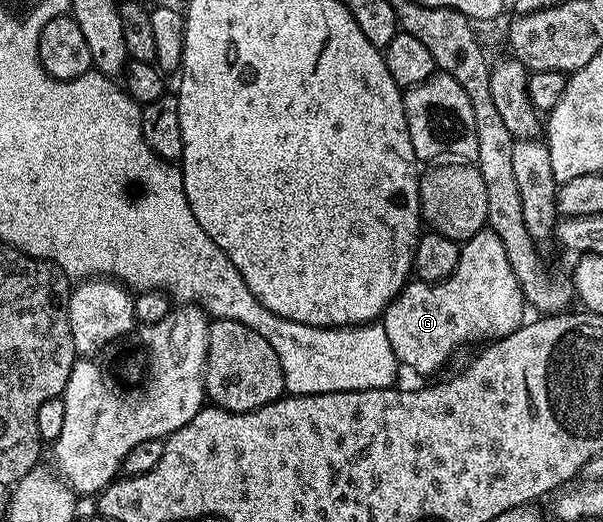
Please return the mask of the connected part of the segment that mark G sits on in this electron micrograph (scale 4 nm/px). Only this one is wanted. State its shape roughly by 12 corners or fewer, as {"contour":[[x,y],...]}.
{"contour":[[477,232],[438,284],[407,283],[380,317],[403,369],[522,327],[504,243]]}

